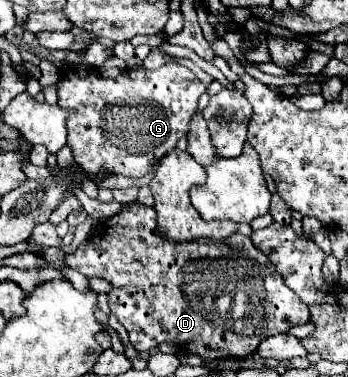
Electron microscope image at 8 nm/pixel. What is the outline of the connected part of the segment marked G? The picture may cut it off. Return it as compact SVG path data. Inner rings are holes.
M81 61L81 63L63 67L61 79L57 81L57 93L59 93L57 105L75 111L67 119L67 129L69 129L67 143L73 149L75 161L83 169L91 173L109 171L112 175L143 177L151 171L155 161L159 161L165 153L173 151L177 141L187 135L189 119L197 111L199 97L205 93L205 89L207 87L187 67L179 63L165 63L155 71L145 67L125 69L117 77L103 77L99 69Z

